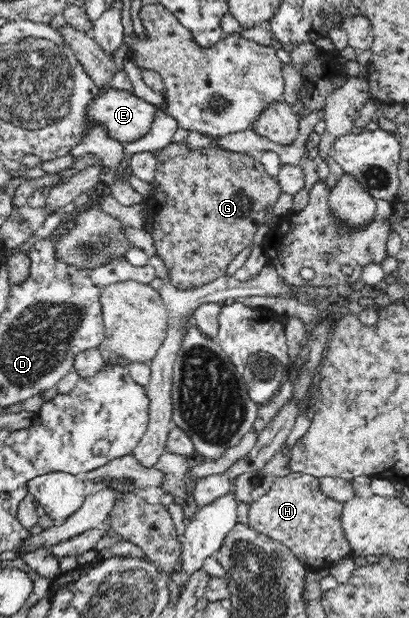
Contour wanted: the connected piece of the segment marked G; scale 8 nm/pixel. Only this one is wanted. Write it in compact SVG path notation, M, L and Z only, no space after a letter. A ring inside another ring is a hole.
M184 142L170 143L166 145L162 150L155 150L154 156L158 161L157 171L155 179L152 182L154 186L152 194L163 195L165 199L159 205L159 209L155 211L153 215L153 225L151 225L151 238L153 238L153 247L156 255L159 255L165 263L165 267L171 282L171 285L175 288L183 291L193 290L201 287L202 285L211 283L214 279L224 276L227 271L227 265L231 263L231 260L241 253L245 247L251 245L255 232L260 226L265 224L265 217L267 217L267 209L273 207L279 196L281 195L281 186L275 178L271 178L265 171L264 165L260 162L257 155L250 153L241 153L236 151L229 151L221 148L211 148L210 146L203 149L189 149Z

